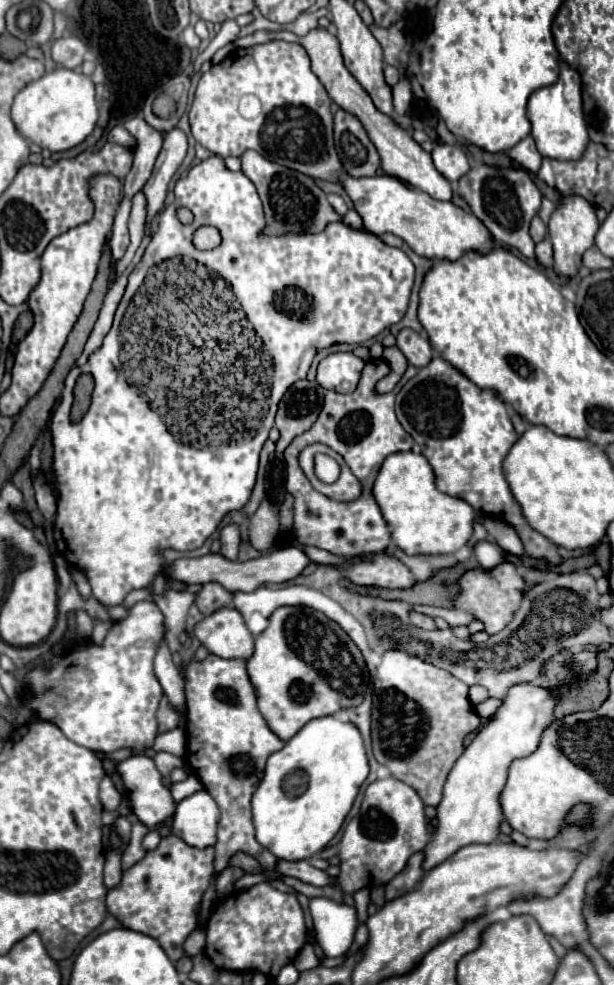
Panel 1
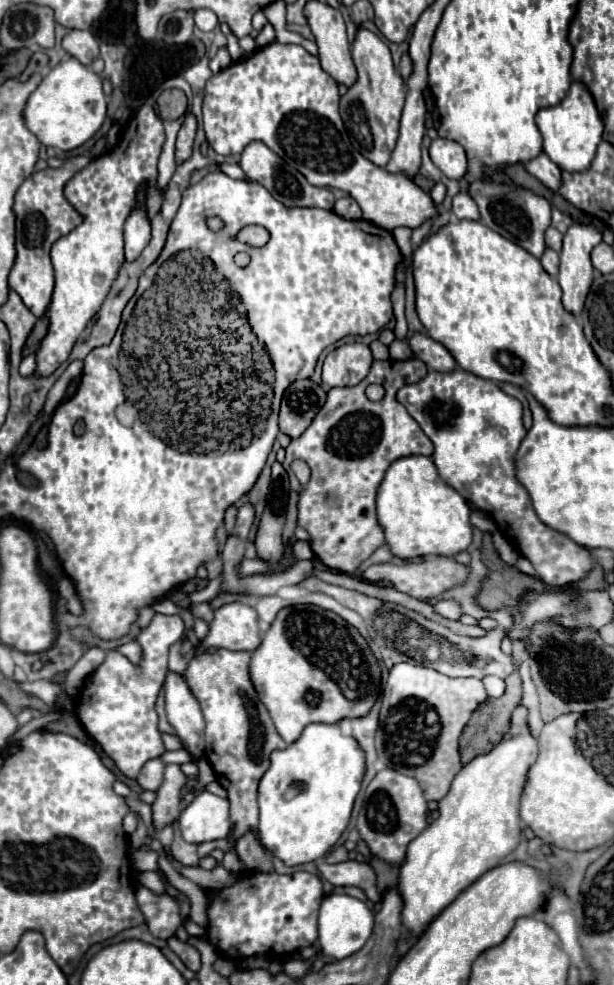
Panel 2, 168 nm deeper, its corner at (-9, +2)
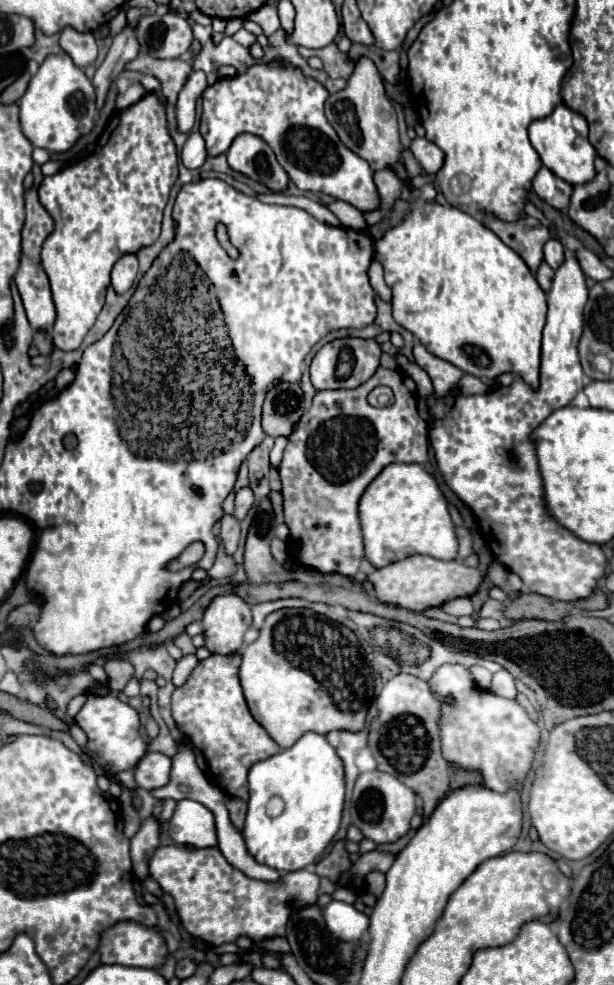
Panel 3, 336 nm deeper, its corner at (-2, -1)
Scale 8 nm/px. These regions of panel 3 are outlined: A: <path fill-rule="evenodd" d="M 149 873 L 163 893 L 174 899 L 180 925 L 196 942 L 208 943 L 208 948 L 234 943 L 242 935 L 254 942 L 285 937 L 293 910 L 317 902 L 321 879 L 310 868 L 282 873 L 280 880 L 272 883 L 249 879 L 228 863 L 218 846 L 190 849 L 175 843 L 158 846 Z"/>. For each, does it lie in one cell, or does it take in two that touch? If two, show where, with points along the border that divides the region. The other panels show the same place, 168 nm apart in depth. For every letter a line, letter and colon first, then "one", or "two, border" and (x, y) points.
A: one

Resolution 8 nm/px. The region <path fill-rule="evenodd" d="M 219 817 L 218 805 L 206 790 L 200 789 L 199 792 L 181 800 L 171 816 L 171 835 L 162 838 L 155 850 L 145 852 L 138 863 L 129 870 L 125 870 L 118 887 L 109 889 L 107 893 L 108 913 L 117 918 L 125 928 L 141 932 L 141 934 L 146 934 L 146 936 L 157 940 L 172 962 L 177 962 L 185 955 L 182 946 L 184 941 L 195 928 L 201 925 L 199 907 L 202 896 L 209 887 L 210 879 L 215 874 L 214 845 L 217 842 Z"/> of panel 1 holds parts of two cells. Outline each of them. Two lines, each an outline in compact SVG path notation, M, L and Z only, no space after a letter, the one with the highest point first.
M200 789L181 800L171 816L171 835L176 835L194 848L214 847L220 812L216 801Z
M168 835L168 837L162 838L159 843L155 850L145 852L138 863L123 872L118 887L109 889L106 904L108 913L117 918L125 928L154 938L170 960L177 962L185 955L182 946L184 941L195 928L201 925L199 907L202 896L209 887L210 879L215 874L215 851L214 847L200 849L189 846L176 835Z

